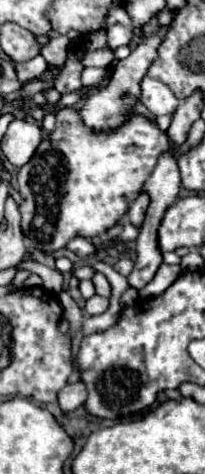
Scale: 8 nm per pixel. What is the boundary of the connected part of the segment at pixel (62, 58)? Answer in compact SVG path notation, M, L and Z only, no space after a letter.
M69 31L68 35L61 35L51 39L47 44L43 45L41 54L45 58L48 65L63 66L67 60L67 45L70 39L78 37L79 33L76 31Z

